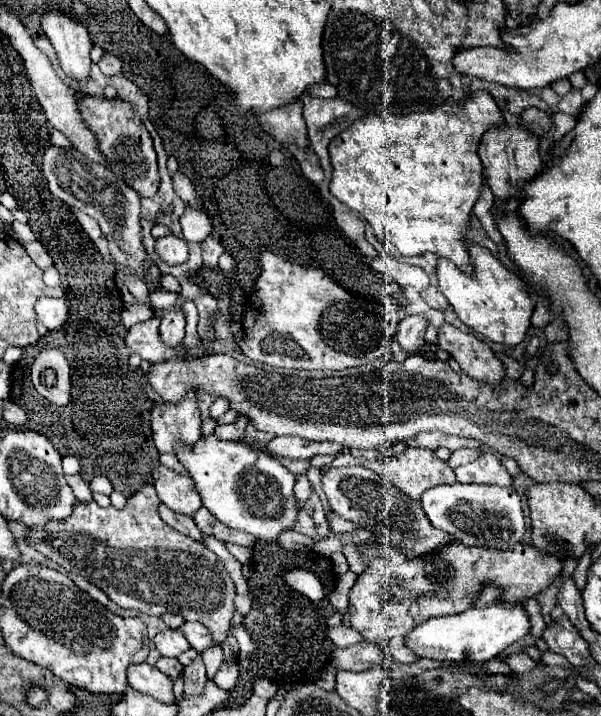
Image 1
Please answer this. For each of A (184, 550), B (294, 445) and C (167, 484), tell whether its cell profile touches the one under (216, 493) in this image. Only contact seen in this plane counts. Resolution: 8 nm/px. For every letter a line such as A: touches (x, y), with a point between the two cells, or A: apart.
A: apart
B: touches (270, 455)
C: touches (196, 489)

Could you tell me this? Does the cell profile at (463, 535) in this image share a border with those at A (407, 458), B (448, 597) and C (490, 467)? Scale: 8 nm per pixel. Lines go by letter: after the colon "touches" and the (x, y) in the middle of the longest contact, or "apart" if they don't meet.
A: touches (435, 486)
B: touches (486, 547)
C: touches (483, 484)

